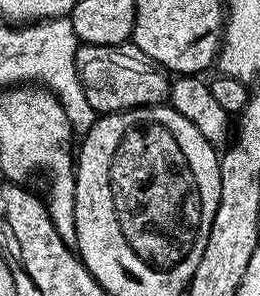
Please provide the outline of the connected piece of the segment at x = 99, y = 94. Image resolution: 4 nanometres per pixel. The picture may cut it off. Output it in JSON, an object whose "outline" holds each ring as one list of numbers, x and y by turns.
{"outline":[[78,45,75,64,77,79,83,88,83,96,87,96,87,104,96,110,98,115,120,114,123,110,134,110,140,106,159,106,169,97,170,75,162,67,152,63,144,56,136,53,124,54,124,49,115,46]]}

